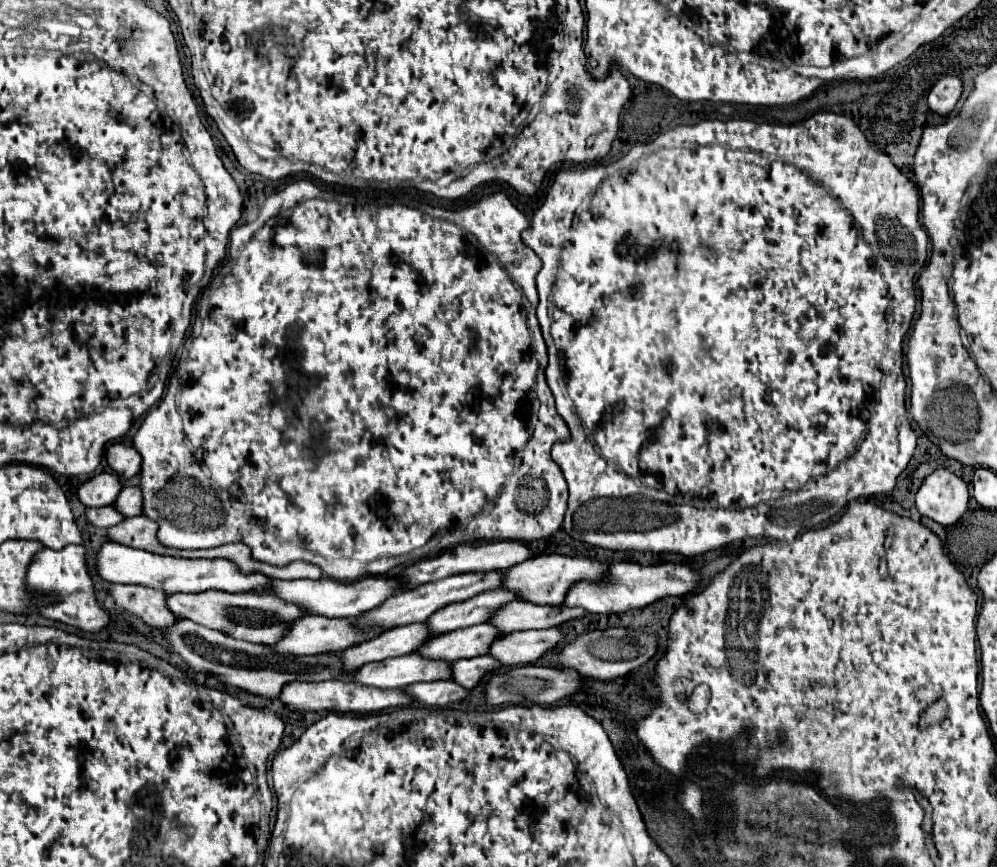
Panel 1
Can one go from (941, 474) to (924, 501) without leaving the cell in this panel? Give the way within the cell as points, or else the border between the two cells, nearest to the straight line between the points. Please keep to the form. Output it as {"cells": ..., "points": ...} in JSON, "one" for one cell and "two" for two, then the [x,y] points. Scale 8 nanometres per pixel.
{"cells":"one","points":[[936,489]]}

